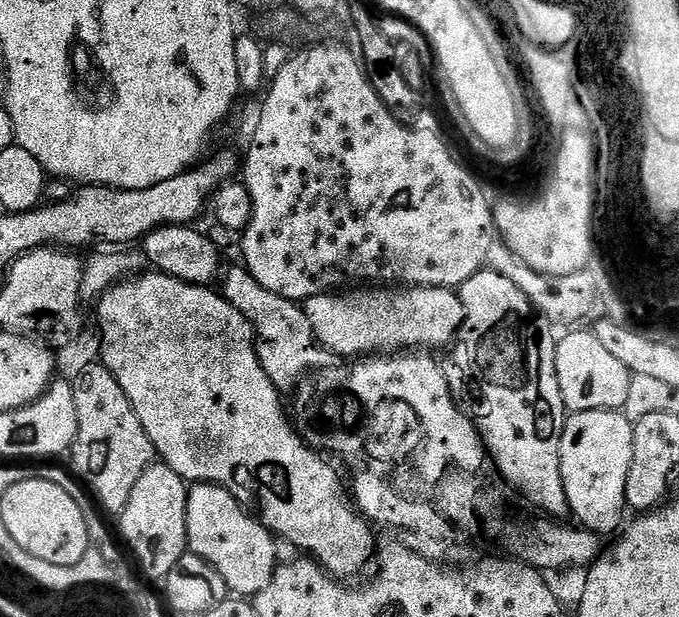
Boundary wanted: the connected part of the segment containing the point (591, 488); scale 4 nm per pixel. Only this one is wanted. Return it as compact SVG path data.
M590 410L589 412L571 413L564 421L562 438L560 439L560 469L562 482L568 499L568 511L579 527L596 533L601 538L619 533L625 523L626 513L626 478L630 474L630 462L634 454L633 421L624 417L623 411L607 412L606 410Z

